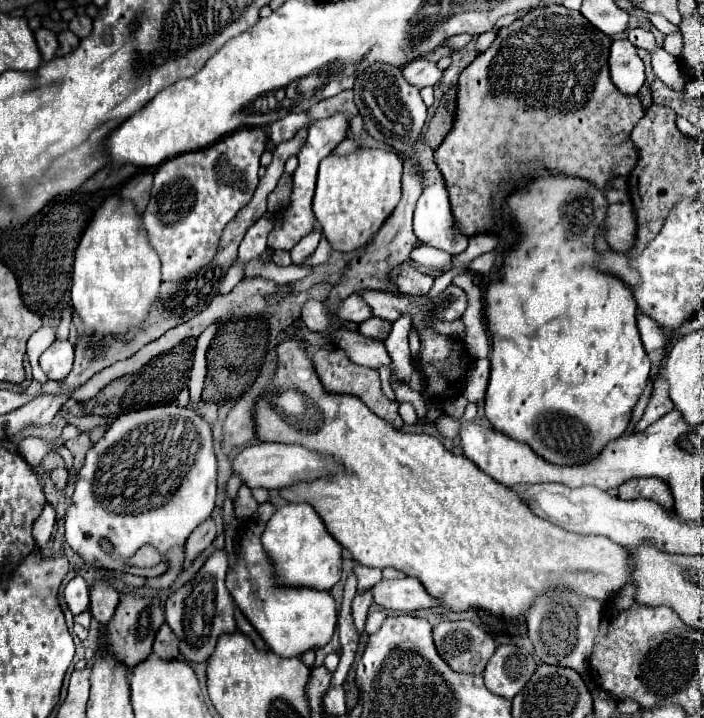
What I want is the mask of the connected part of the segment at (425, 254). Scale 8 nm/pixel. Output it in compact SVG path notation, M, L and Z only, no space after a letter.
M417 246L413 252L411 252L411 260L419 266L419 268L441 268L441 270L449 270L451 268L451 262L453 262L453 256L445 250L439 250L439 248L429 248L429 246Z

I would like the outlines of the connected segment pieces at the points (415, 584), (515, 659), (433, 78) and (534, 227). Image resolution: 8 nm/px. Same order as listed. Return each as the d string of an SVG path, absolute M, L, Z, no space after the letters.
M401 578L401 580L381 580L371 588L373 602L393 612L413 612L419 608L439 606L439 600L433 600L423 584L417 578Z
M503 644L491 656L483 678L485 686L503 698L513 698L523 690L533 672L537 670L533 656L517 646Z
M423 58L409 62L403 68L403 72L405 72L405 78L409 80L409 84L413 84L417 88L433 86L443 76L443 70L439 70L435 62L429 62L429 60L423 60Z
M543 176L543 178L537 178L533 184L525 186L523 190L515 192L507 200L507 214L517 222L521 238L515 244L515 248L511 252L507 252L507 256L505 256L505 264L501 268L503 280L491 282L487 286L487 294L485 294L485 300L487 300L485 318L487 318L489 332L493 334L493 338L491 338L493 348L489 354L491 378L489 378L489 386L487 386L487 394L485 394L485 416L495 430L503 432L505 436L509 436L513 440L529 444L535 454L539 454L547 462L559 464L559 466L587 464L591 458L597 458L599 452L611 440L617 440L627 430L627 426L631 422L631 410L637 404L637 400L645 388L649 368L651 368L649 358L647 358L641 338L639 338L637 324L635 324L637 304L635 304L631 288L627 284L623 284L623 280L619 280L611 274L603 274L593 268L593 262L597 258L597 254L593 250L593 238L599 232L599 228L603 226L605 210L607 210L607 202L605 202L605 196L601 190L593 188L591 184L585 184L583 180L569 180L565 176Z

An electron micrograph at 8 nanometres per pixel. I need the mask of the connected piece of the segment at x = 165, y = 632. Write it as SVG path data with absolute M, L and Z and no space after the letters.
M163 624L155 636L155 644L153 644L153 654L159 656L161 660L175 660L179 650L177 650L177 636L173 636L173 630Z

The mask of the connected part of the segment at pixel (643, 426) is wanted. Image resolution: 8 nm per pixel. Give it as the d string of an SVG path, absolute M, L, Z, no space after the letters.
M657 374L655 384L653 384L651 400L645 408L643 418L635 424L635 432L645 432L653 422L657 422L661 416L665 416L671 410L673 410L673 402L669 400L669 394L665 392L665 380L663 380L661 374Z

